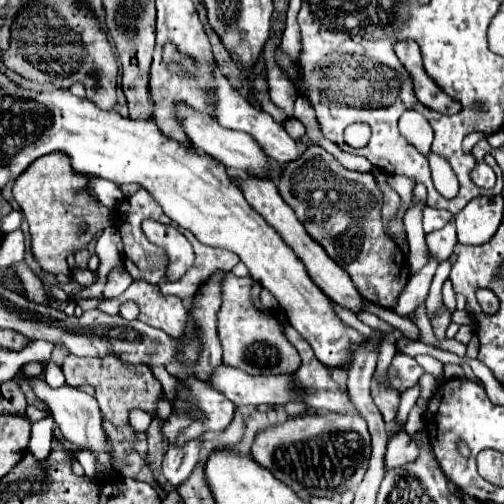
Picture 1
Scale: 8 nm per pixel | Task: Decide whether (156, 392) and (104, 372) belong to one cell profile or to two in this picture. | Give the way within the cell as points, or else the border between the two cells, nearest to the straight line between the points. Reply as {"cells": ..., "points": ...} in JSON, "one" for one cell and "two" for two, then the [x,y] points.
{"cells":"one","points":[[142,395]]}

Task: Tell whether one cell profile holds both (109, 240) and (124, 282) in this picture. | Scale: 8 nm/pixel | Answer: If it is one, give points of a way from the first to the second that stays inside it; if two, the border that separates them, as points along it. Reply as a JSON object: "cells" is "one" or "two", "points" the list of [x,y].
{"cells":"two","points":[[103,296],[104,289],[106,288],[108,282],[109,274],[113,270],[125,269]]}

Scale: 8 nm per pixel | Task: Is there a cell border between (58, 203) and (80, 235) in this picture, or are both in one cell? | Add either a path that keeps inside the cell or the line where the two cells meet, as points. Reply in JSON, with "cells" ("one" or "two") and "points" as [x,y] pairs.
{"cells":"one","points":[[68,228]]}

